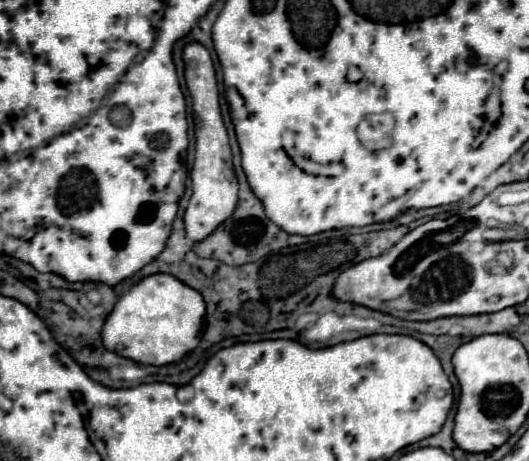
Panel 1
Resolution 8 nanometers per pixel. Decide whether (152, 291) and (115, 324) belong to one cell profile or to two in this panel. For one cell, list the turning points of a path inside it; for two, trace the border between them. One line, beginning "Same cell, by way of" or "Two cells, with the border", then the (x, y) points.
Same cell, by way of (118, 318)

